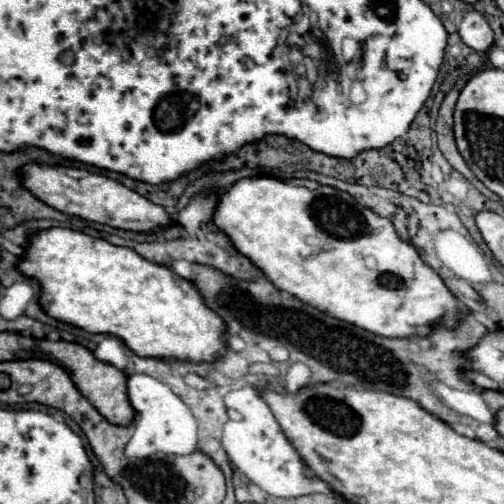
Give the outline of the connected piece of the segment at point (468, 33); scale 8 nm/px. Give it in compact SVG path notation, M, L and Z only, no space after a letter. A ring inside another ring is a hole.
M467 11L459 23L459 37L475 51L487 51L493 45L493 31L479 11Z

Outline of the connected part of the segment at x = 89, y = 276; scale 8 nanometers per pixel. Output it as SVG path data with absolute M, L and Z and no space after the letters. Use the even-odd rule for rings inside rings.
M53 227L31 237L31 245L25 249L19 271L39 279L41 283L41 307L47 315L81 327L89 333L109 333L123 339L123 343L141 357L173 357L179 361L213 363L219 359L225 347L227 327L225 321L201 299L197 287L191 281L181 279L165 265L143 259L139 253L127 247L111 245L105 239L95 239L81 231Z

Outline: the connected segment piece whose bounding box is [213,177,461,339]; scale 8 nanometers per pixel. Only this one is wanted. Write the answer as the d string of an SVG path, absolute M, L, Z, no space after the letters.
M245 177L221 197L213 221L229 235L237 251L249 257L277 289L291 293L335 319L373 331L375 335L399 339L415 335L425 337L437 323L453 327L453 323L461 319L457 297L449 291L437 271L421 259L409 241L403 241L397 235L389 219L359 205L357 199L345 191L309 179L281 181L273 177Z

